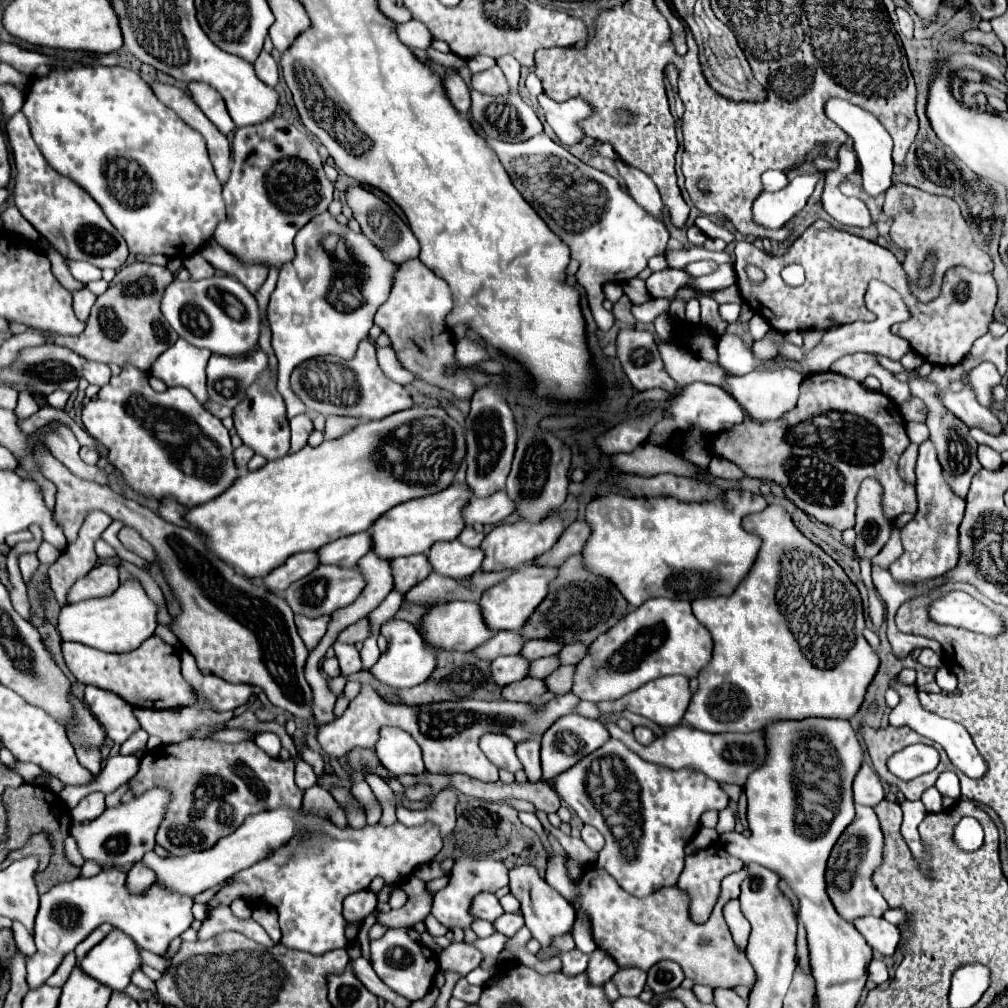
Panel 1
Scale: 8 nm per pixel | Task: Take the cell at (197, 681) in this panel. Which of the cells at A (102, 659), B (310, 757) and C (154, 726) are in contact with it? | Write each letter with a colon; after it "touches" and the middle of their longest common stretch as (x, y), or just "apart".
A: touches (188, 682)
B: apart
C: touches (219, 710)

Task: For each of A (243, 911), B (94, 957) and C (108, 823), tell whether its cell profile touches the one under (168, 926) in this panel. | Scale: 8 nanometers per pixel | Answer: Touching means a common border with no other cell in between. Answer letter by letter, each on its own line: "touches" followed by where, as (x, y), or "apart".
A: apart
B: touches (127, 935)
C: touches (109, 867)

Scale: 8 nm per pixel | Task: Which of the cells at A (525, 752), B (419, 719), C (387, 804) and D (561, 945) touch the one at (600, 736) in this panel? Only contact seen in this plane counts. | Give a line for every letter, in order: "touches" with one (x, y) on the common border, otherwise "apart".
A: touches (539, 759)
B: touches (554, 722)
C: apart
D: apart

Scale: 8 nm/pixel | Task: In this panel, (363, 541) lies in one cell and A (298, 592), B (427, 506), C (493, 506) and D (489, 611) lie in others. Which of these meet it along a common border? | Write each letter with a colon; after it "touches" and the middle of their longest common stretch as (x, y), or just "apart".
A: touches (337, 566)
B: touches (371, 539)
C: apart
D: apart

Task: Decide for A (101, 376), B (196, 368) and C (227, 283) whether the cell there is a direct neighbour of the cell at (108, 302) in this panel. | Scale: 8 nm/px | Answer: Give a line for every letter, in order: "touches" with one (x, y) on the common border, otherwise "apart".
A: touches (97, 361)
B: touches (162, 353)
C: touches (162, 311)

